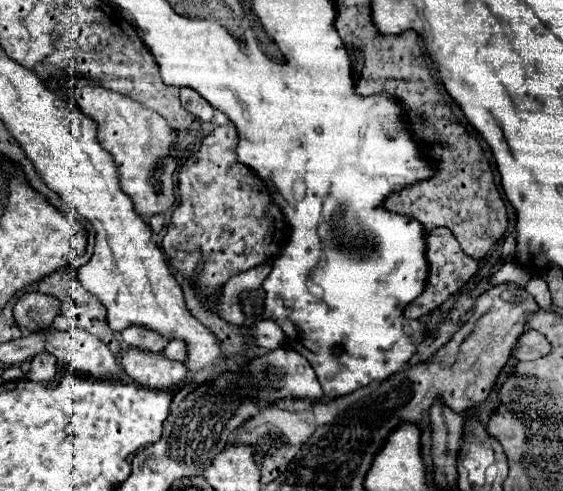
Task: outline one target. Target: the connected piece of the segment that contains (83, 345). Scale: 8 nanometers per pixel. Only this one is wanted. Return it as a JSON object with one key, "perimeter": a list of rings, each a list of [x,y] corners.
{"perimeter":[[[51,329],[45,349],[51,355],[55,355],[58,361],[71,366],[77,372],[91,373],[103,379],[115,379],[123,371],[109,347],[101,339],[83,329]]]}

